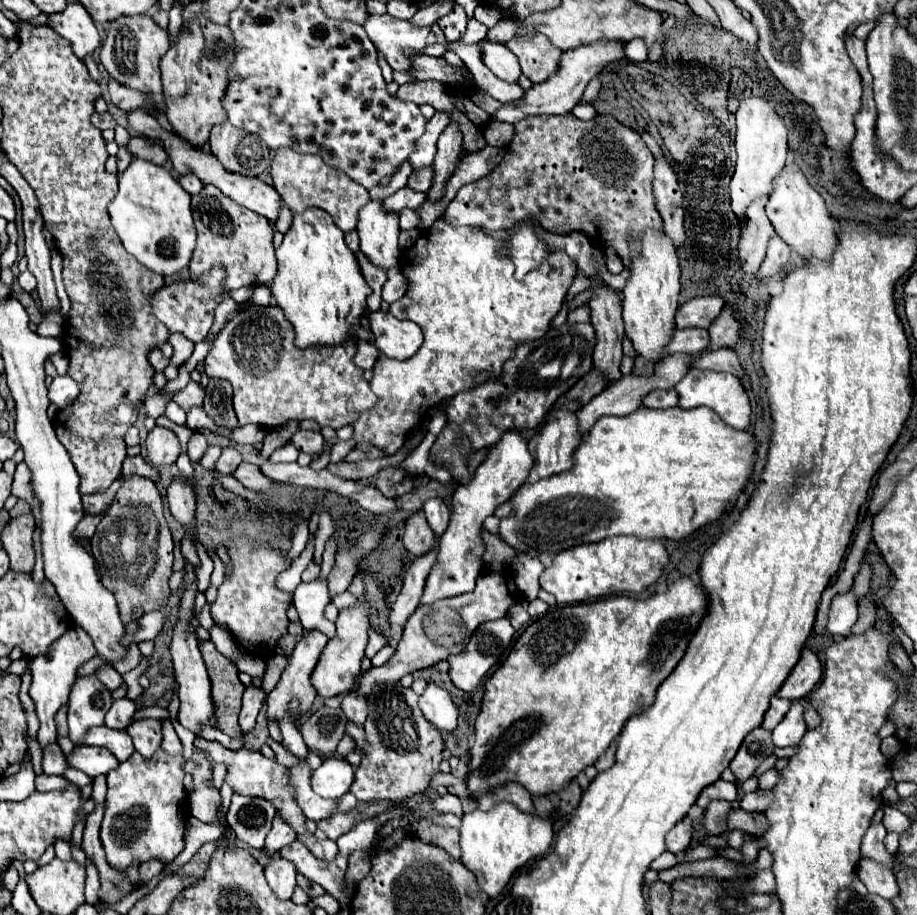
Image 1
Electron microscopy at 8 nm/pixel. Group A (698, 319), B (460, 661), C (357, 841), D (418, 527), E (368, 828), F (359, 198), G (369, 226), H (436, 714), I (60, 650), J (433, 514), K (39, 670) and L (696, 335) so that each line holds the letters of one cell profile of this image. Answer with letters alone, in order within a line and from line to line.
A
B
C E
D
F
G
H
I K
J
L

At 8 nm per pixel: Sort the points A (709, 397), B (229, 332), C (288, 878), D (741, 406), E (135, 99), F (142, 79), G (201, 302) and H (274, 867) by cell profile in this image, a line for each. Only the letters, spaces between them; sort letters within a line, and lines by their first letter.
A D
B
C H
E
F
G

